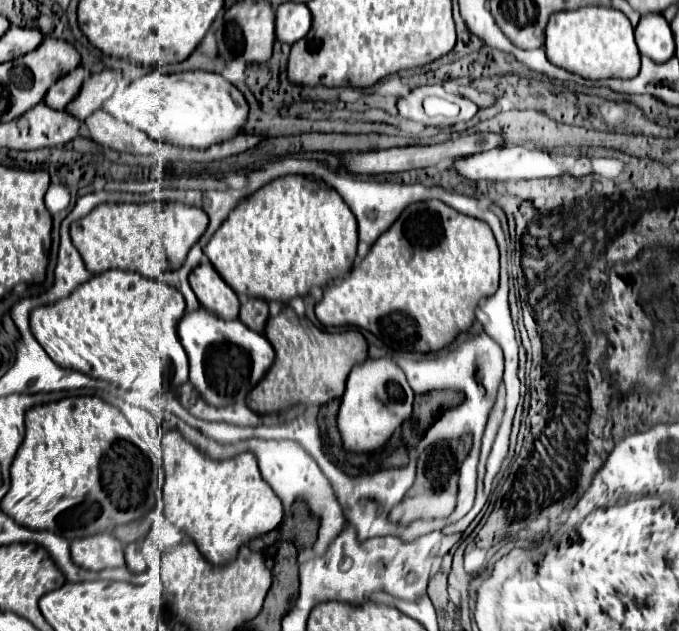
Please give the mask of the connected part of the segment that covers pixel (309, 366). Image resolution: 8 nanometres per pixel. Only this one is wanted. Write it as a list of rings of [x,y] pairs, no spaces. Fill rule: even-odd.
[[[284,304],[278,316],[268,320],[264,336],[276,350],[276,360],[268,374],[252,388],[246,402],[258,414],[276,414],[292,404],[322,406],[344,394],[346,378],[352,366],[368,358],[366,340],[358,330],[330,334],[316,328],[310,320],[302,320],[290,304]]]

